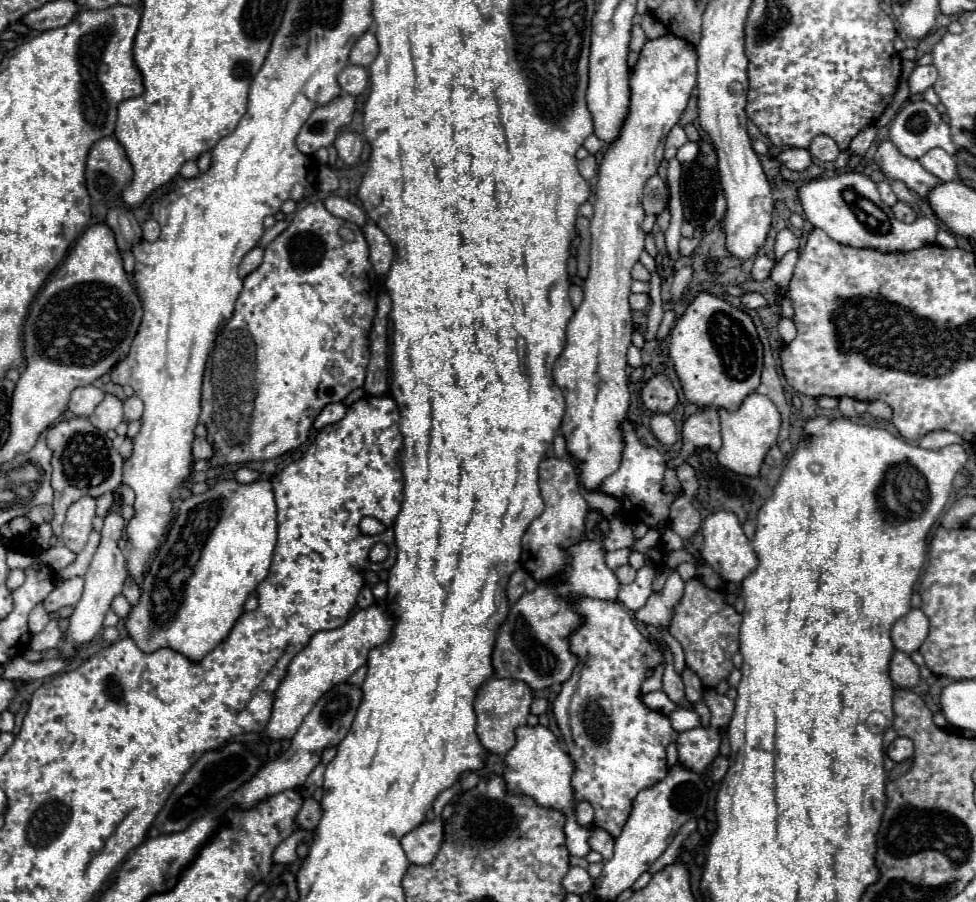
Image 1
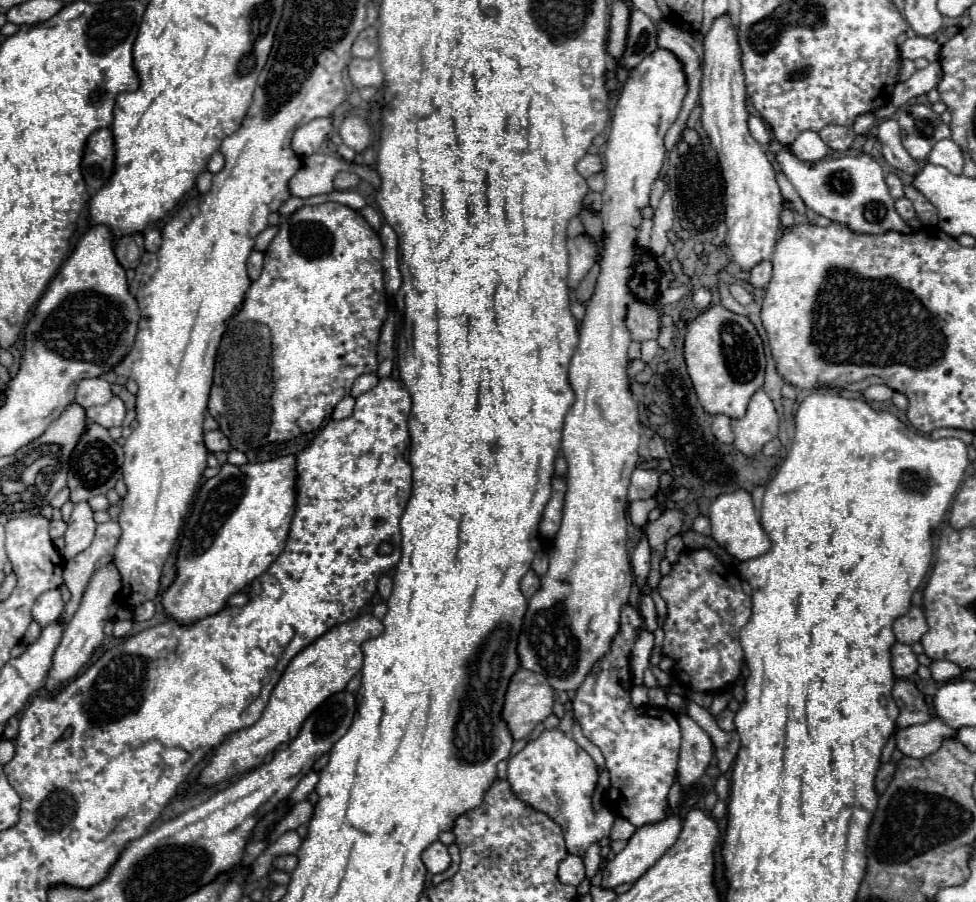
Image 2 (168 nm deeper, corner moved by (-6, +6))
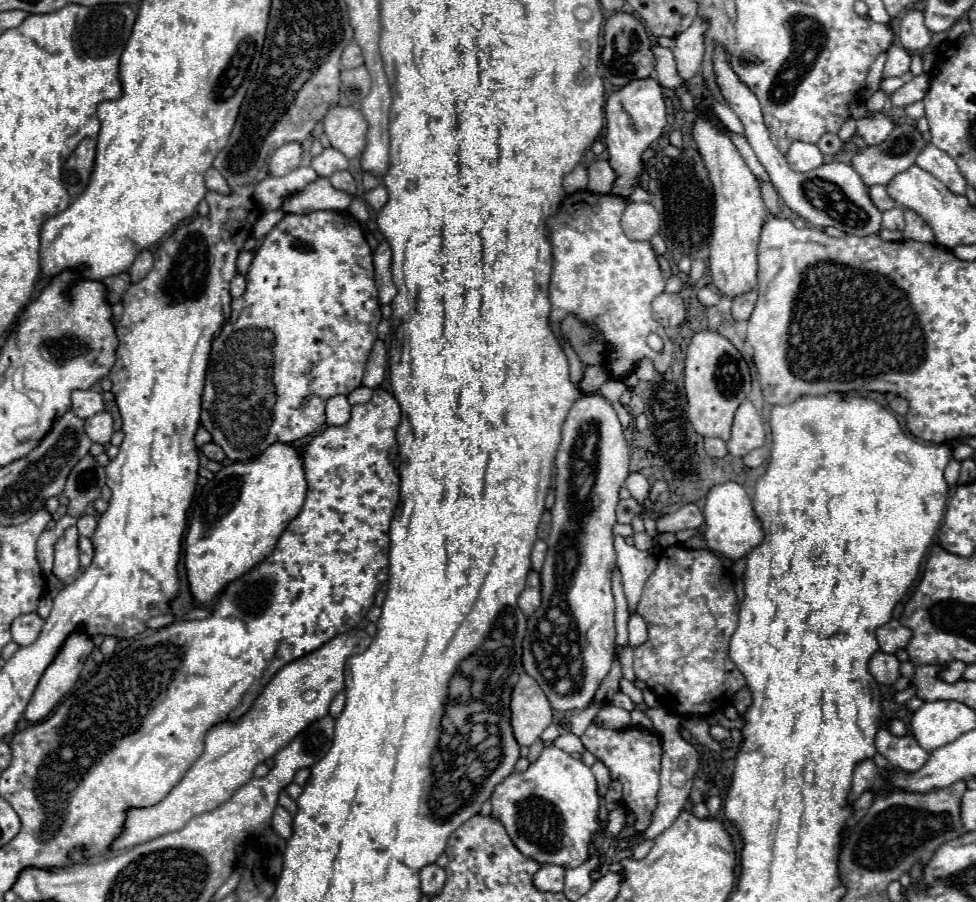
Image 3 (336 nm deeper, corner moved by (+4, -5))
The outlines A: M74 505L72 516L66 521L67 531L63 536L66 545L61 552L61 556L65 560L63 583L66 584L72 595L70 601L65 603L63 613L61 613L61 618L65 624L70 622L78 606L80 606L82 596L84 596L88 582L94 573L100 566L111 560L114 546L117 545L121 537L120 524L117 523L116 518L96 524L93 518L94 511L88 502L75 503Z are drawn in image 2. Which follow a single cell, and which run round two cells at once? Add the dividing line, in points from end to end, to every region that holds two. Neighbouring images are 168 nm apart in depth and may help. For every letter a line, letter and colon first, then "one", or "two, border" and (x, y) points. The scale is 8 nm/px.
A: two, border (97, 524), (91, 543), (65, 562)

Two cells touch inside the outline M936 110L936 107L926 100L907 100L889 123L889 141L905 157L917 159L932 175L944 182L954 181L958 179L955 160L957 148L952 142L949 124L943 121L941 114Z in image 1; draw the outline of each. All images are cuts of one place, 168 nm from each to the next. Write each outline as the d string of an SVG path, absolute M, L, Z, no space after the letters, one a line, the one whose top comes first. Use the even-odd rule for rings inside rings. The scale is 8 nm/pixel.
M907 100L901 107L895 118L889 123L889 141L897 148L902 155L910 159L920 159L930 149L944 149L946 153L955 156L956 145L952 142L951 130L948 123L944 122L936 107L926 100Z
M930 149L917 160L926 171L936 175L942 181L954 181L958 179L955 156L946 153L944 149Z

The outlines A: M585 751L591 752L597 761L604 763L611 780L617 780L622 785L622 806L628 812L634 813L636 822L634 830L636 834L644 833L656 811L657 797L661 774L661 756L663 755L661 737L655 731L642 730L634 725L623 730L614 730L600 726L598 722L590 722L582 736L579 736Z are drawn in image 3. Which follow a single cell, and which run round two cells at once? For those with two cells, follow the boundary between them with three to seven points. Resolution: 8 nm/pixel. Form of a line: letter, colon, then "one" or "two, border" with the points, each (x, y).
A: one

